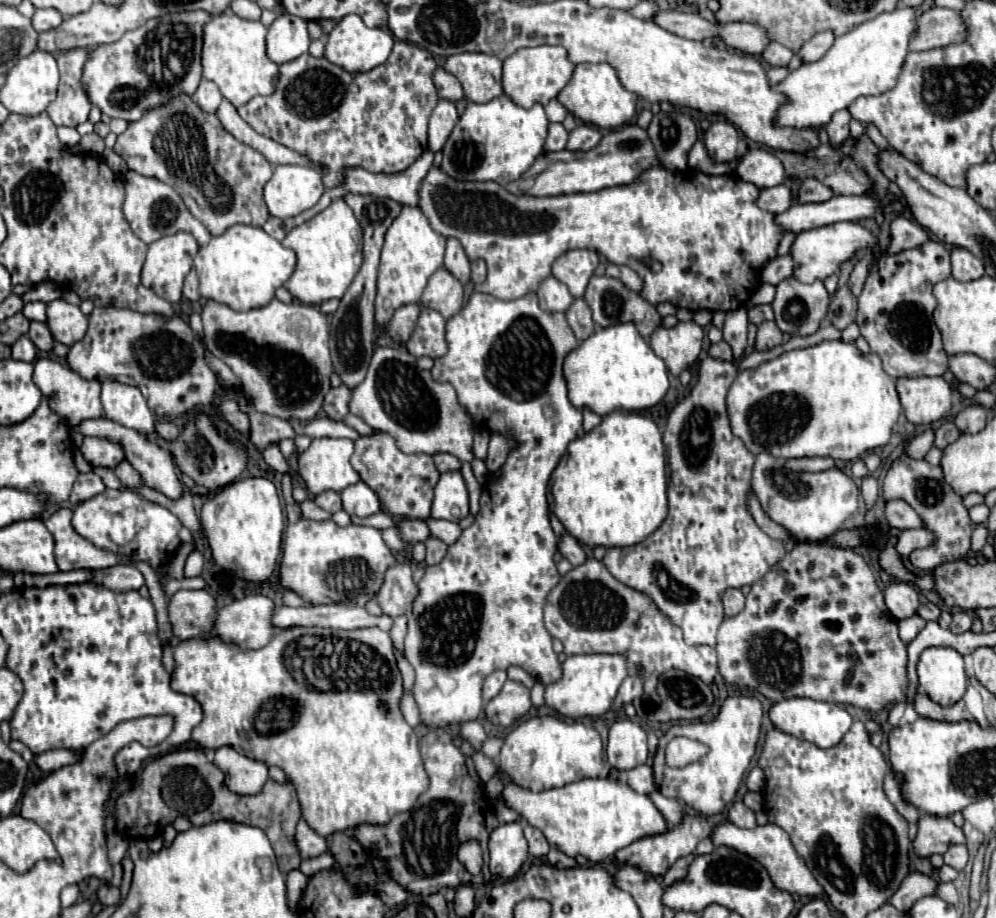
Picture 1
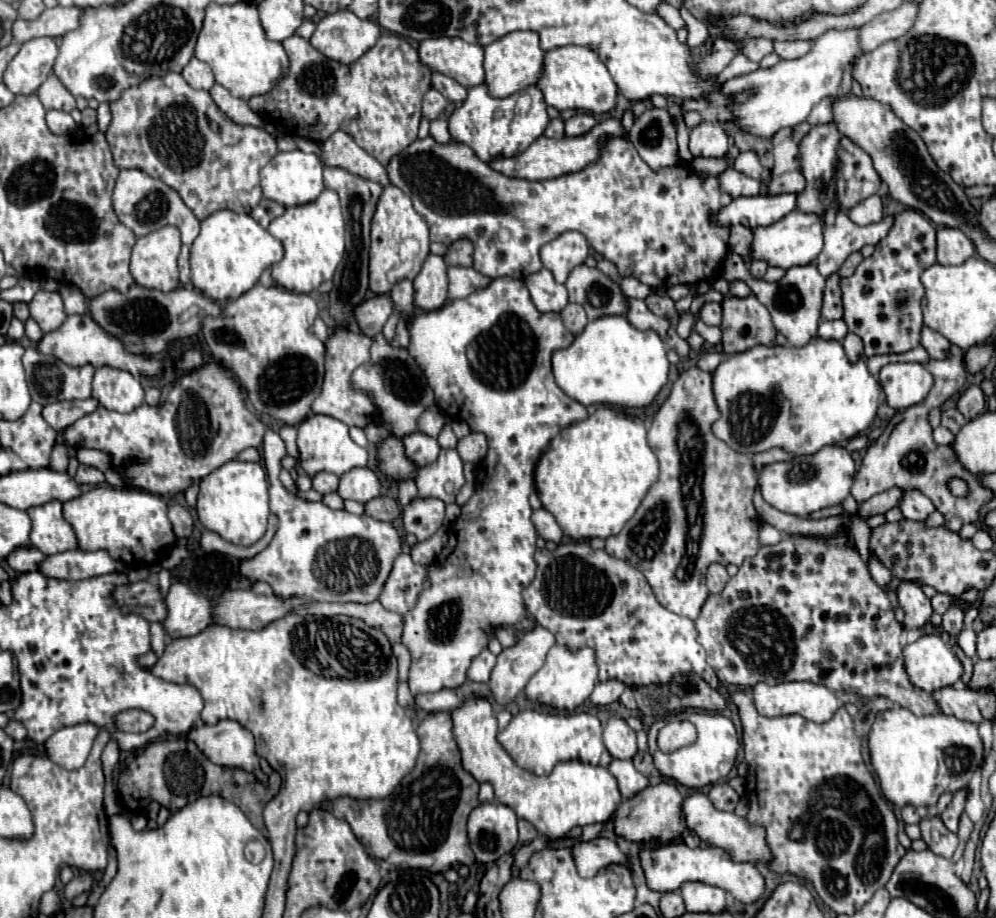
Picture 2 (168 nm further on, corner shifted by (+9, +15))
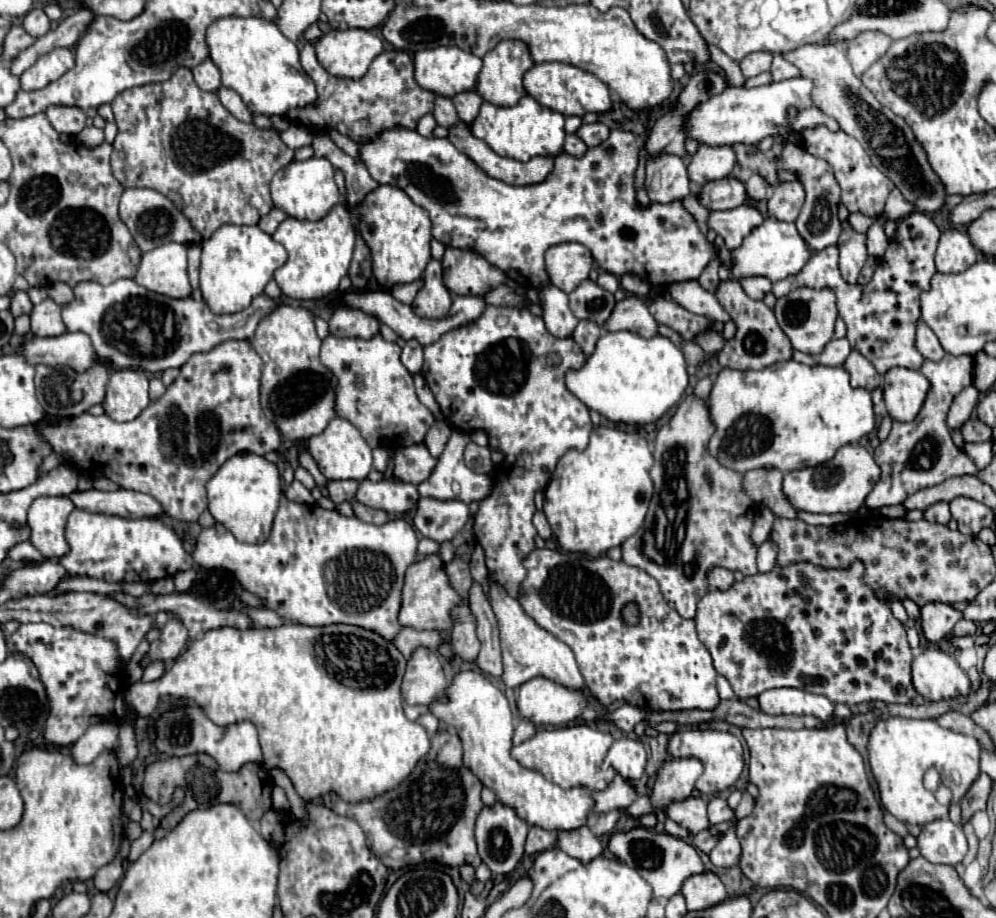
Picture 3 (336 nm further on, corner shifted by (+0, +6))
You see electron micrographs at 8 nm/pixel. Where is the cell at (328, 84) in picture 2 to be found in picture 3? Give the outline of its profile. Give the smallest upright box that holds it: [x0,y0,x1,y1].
[284,42,436,144]

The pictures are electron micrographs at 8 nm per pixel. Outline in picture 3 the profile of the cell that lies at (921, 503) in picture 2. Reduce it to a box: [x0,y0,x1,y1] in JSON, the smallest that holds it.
[924,502,950,524]

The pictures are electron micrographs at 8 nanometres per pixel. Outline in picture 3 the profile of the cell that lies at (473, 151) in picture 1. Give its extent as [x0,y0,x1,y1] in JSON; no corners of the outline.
[470,96,564,162]

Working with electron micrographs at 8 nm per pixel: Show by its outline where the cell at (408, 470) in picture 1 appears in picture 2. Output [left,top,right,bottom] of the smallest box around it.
[377,435,417,481]

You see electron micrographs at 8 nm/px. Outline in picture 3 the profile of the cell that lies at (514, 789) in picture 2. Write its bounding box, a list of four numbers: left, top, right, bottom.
[430,672,594,832]

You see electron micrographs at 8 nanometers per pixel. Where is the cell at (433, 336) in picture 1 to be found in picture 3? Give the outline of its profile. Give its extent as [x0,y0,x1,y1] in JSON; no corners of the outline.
[392,280,422,304]

